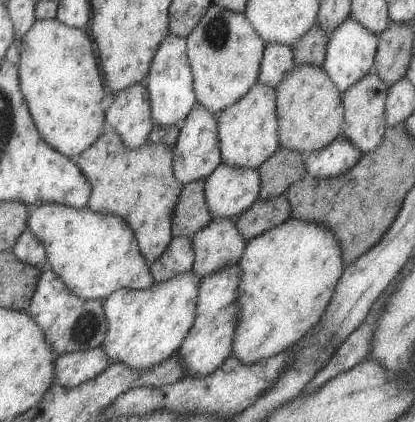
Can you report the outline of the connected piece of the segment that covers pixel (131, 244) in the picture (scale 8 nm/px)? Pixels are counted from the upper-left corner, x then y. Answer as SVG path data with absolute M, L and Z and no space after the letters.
M66 204L29 206L28 229L43 241L54 272L85 300L105 300L119 289L143 290L155 283L134 230L120 216Z

